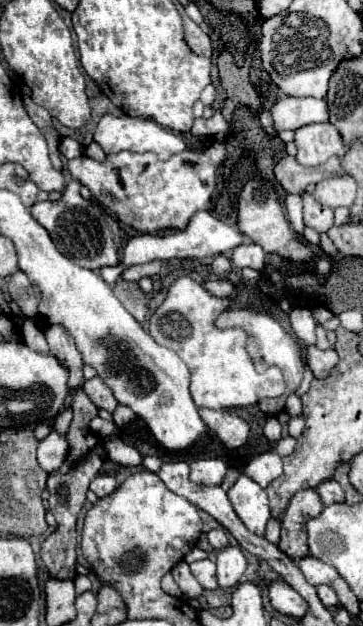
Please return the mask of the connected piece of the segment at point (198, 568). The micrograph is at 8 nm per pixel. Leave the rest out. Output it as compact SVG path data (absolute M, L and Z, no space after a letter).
M209 559L203 561L195 561L189 565L191 573L195 575L195 579L203 585L203 589L217 589L217 577L215 577L215 563Z

